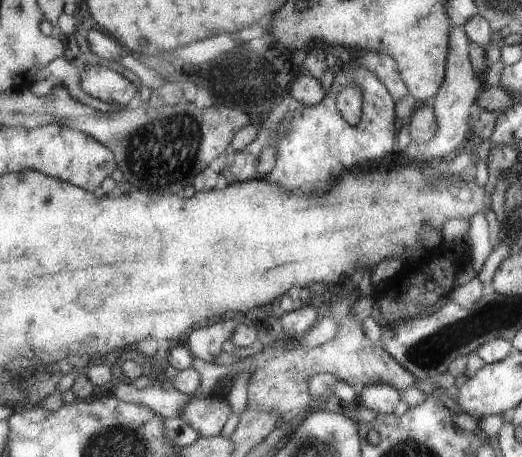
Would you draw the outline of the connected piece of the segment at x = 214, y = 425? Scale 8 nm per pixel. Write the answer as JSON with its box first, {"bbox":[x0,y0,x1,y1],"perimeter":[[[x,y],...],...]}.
{"bbox":[179,396,233,438],"perimeter":[[[209,396],[193,398],[179,416],[185,418],[195,430],[199,430],[202,437],[211,438],[223,430],[231,414],[233,406],[229,404],[227,397]]]}

